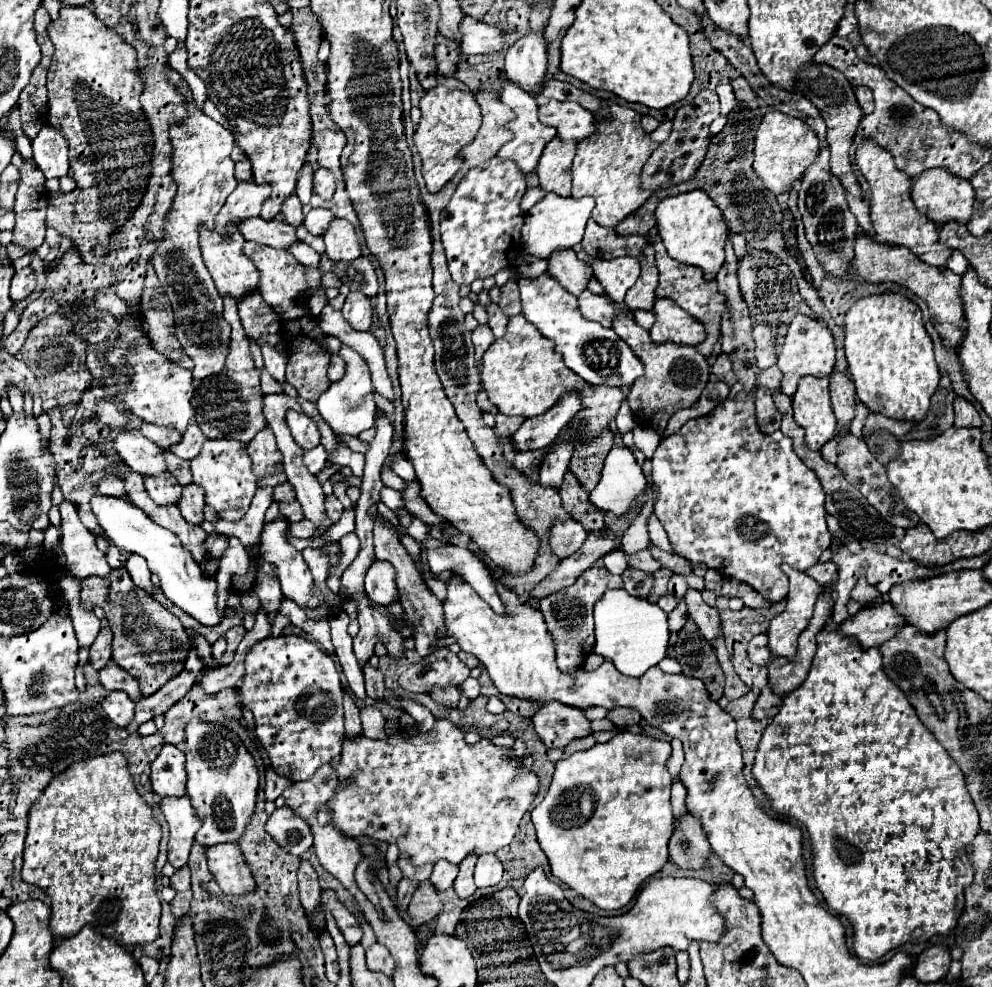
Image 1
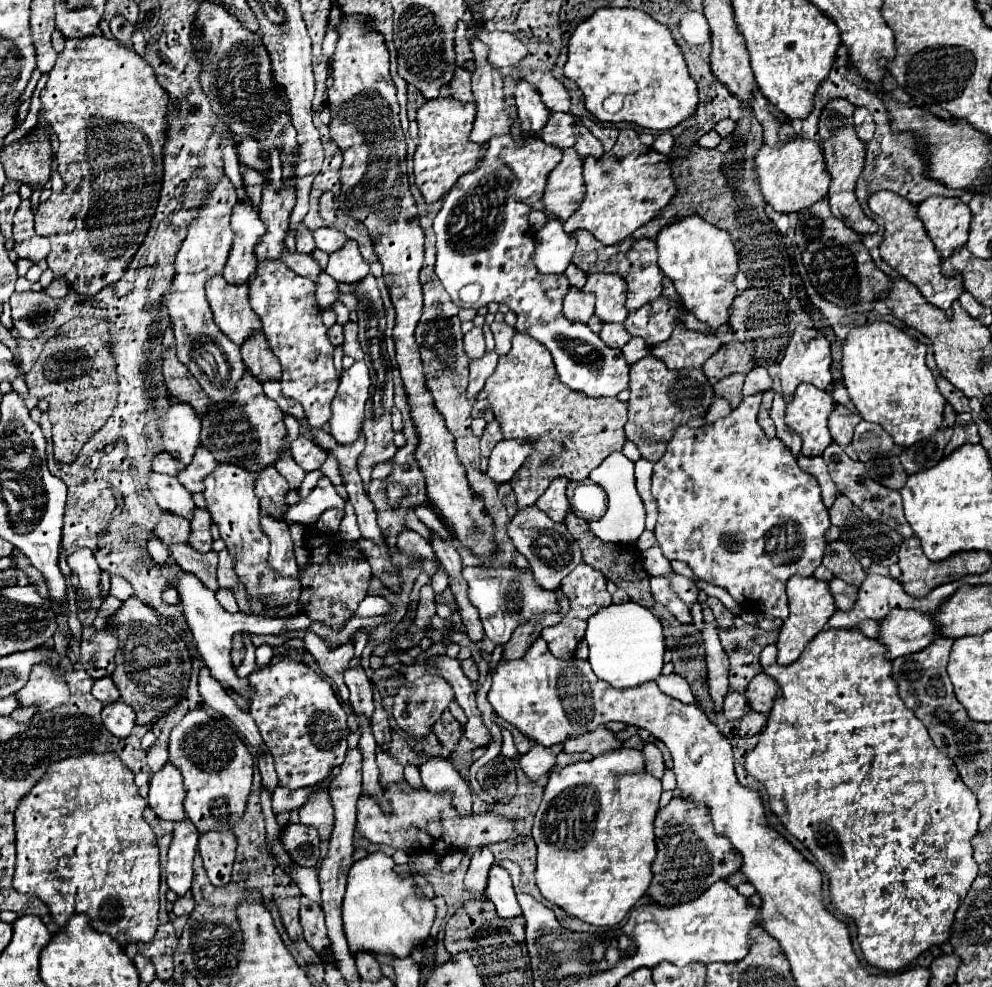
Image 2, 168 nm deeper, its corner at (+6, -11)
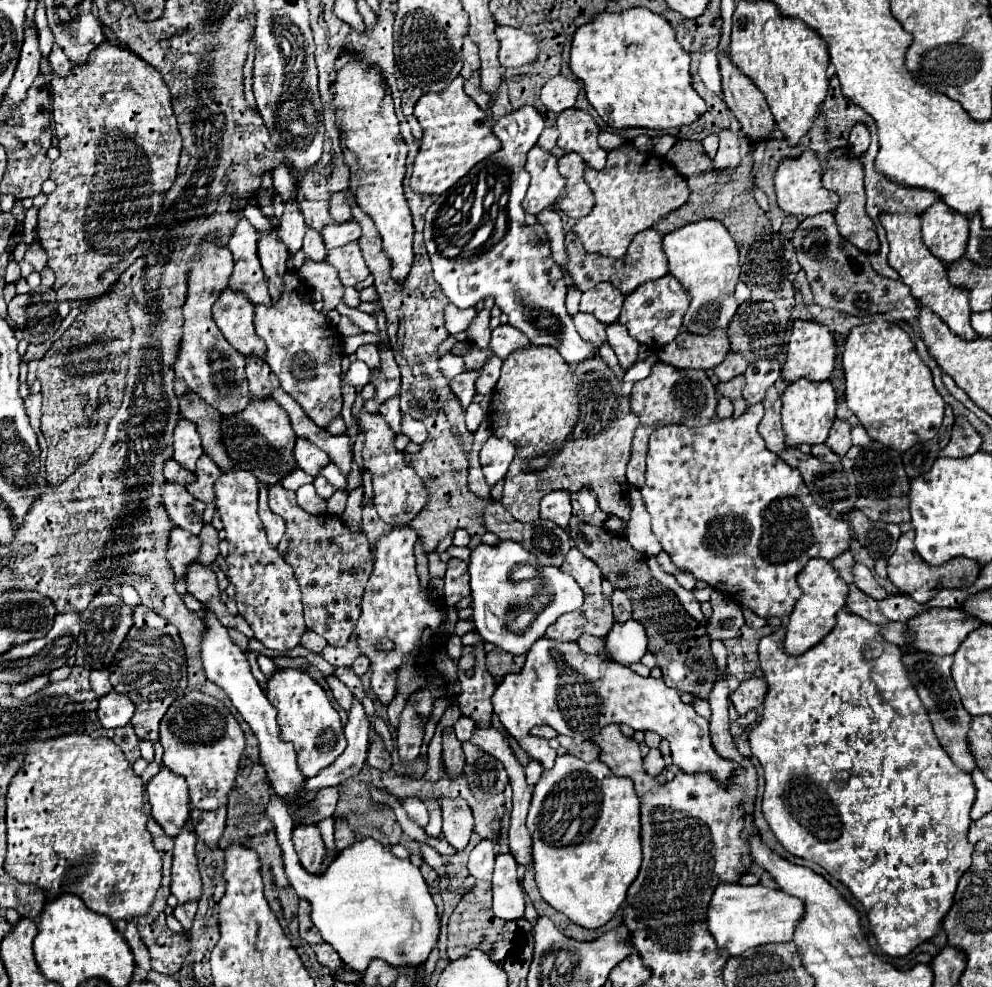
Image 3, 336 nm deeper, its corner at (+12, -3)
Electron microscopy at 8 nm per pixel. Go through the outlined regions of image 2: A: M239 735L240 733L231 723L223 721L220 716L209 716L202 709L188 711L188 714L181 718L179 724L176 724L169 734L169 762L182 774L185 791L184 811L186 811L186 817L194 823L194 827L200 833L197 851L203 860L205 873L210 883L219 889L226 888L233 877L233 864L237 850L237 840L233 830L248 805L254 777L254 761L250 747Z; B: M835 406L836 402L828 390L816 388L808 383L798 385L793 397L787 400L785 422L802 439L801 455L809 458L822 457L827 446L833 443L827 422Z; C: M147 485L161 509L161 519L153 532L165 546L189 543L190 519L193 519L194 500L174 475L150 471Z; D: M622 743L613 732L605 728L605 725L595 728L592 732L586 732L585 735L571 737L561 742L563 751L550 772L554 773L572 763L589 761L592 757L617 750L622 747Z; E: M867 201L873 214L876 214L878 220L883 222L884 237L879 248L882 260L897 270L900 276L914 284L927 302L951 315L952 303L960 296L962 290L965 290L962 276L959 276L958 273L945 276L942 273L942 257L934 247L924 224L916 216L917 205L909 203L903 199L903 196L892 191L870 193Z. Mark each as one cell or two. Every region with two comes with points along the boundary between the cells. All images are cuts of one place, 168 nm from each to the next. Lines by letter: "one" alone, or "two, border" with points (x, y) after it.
A: two, border (232, 832), (208, 831), (200, 835)
B: one
C: two, border (161, 511), (172, 511), (189, 520)
D: two, border (562, 751), (566, 753), (589, 752), (593, 756)
E: one

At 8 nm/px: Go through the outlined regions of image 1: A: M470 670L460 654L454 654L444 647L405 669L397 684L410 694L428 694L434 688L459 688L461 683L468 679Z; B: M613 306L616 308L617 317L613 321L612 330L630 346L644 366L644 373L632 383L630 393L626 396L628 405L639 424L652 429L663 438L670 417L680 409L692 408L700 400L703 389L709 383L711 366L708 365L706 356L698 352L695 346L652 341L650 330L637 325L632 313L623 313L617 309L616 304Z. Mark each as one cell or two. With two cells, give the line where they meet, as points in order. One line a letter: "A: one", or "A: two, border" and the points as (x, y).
A: one
B: one

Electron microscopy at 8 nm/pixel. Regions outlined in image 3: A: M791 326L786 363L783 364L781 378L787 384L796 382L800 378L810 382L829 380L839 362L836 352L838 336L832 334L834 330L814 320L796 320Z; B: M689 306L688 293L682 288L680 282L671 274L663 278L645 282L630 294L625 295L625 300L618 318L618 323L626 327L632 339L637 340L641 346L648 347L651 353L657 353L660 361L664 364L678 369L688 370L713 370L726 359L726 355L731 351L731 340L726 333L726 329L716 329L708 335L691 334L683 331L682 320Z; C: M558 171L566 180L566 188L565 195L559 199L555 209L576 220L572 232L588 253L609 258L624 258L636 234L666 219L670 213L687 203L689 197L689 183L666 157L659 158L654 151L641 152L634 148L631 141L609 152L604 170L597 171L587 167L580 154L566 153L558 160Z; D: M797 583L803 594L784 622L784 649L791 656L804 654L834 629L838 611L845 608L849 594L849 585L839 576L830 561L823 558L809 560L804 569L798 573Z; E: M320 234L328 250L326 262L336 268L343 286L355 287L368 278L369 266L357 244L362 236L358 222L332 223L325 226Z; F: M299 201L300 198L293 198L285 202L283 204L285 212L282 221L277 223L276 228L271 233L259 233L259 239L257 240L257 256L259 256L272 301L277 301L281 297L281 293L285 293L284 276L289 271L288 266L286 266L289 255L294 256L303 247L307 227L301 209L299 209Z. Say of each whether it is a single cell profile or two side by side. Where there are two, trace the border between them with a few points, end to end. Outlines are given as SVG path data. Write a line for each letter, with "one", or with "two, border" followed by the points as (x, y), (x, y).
A: one
B: two, border (681, 329), (669, 342), (658, 353)
C: two, border (587, 167), (584, 170), (584, 179), (593, 195), (594, 203), (586, 215), (576, 220)
D: one
E: two, border (356, 242), (345, 243), (328, 251)
F: two, border (276, 228), (277, 238), (289, 254)

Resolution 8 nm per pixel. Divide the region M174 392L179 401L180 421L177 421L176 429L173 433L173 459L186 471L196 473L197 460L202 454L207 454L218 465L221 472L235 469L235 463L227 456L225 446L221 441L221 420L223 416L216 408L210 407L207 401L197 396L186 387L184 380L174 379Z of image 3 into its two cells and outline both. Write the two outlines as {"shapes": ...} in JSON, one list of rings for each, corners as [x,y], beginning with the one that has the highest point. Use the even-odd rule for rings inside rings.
{"shapes":[[[[174,379],[174,392],[179,401],[179,412],[184,418],[196,424],[201,437],[202,449],[210,456],[221,472],[235,469],[235,463],[227,456],[221,441],[221,420],[223,416],[207,401],[186,387],[184,380]]],[[[184,418],[173,433],[173,459],[186,471],[196,473],[197,460],[205,454],[196,424]]]]}

